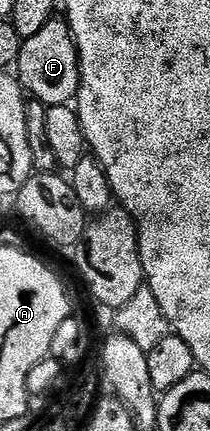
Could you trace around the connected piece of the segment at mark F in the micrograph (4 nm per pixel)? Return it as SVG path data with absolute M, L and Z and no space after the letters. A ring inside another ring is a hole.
M55 19L44 23L36 35L25 38L16 62L16 76L25 92L43 105L69 105L78 96L80 87L80 63L78 48L65 19Z

